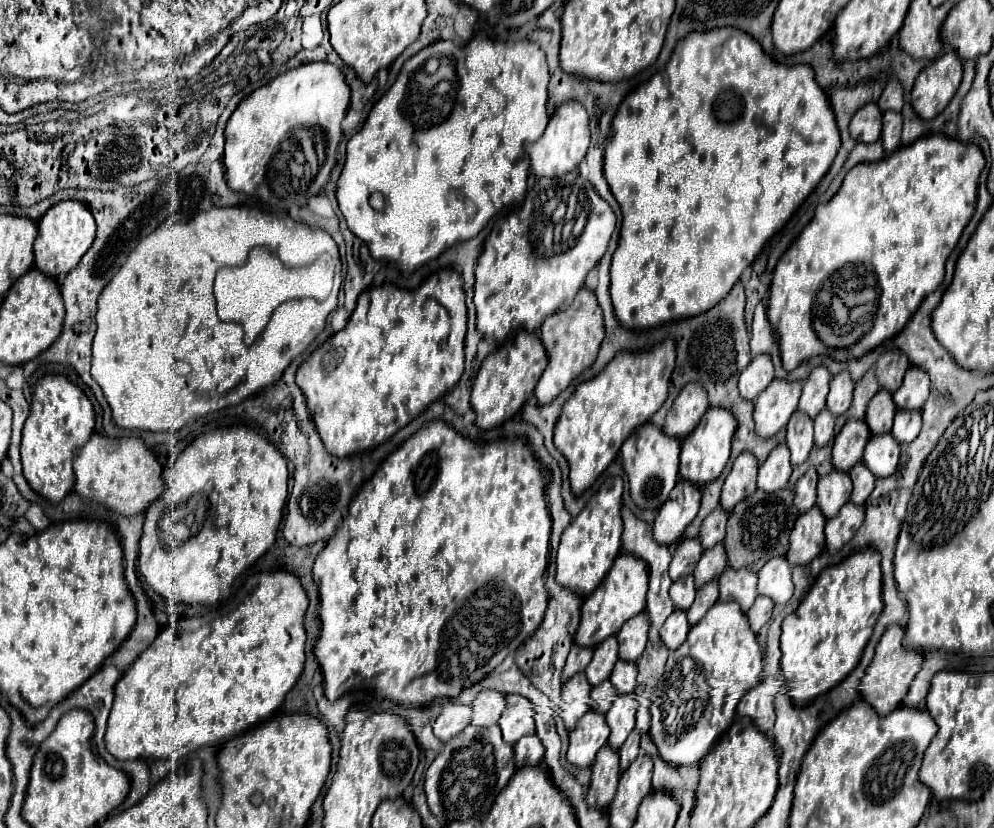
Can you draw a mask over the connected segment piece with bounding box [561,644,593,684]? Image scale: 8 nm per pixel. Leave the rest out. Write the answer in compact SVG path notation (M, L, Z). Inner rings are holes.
M573 644L571 654L567 658L567 664L565 664L563 672L561 672L561 682L565 684L573 674L583 672L587 668L587 664L591 662L591 658L593 658L593 648L583 648L579 644Z

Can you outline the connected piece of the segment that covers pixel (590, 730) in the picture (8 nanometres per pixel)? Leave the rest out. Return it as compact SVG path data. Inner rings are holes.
M587 712L575 730L569 732L569 748L567 762L577 768L589 768L595 762L595 754L601 746L605 746L609 738L609 726L605 716L599 712Z

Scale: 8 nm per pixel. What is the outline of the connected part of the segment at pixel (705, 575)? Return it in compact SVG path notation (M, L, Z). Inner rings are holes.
M717 544L717 546L709 548L709 550L703 550L703 556L697 562L695 572L693 572L697 588L701 588L709 580L717 578L725 568L727 568L727 552L725 552L723 544Z

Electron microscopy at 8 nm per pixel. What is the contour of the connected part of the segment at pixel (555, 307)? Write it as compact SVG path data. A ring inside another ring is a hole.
M577 172L561 178L539 178L527 192L521 210L495 222L477 258L473 300L477 308L477 330L483 338L505 342L511 330L523 328L537 332L547 316L565 310L583 288L589 270L605 254L613 230L615 214L611 206ZM581 212L587 214L587 222L579 234L577 220ZM551 224L555 224L553 232Z

